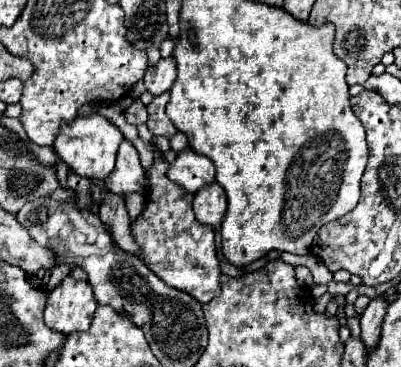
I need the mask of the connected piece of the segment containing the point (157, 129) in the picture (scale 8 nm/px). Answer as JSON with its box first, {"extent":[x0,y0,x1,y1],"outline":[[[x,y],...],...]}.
{"extent":[148,92,176,138],"outline":[[[164,92],[160,96],[154,96],[154,100],[148,104],[148,128],[154,136],[164,136],[170,138],[176,134],[174,124],[170,122],[170,118],[166,116],[166,104],[168,104],[170,94]]]}

